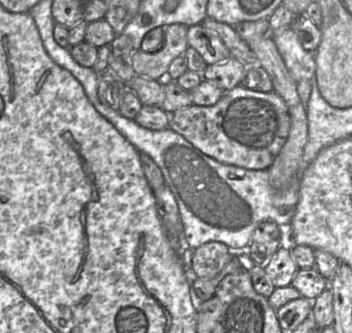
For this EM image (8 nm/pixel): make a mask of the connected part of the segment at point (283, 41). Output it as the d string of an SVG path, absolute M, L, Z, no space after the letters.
M293 28L271 32L286 68L296 82L312 80L315 77L314 53L305 50Z

